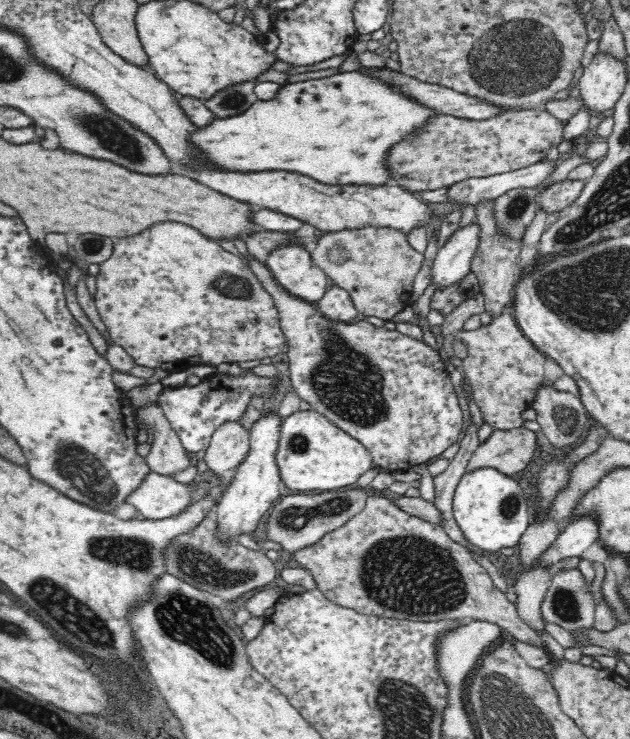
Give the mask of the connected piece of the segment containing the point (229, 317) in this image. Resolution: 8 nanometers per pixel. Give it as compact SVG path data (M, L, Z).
M160 222L159 225L152 226L150 230L144 230L142 234L136 234L136 236L130 238L115 239L112 256L106 262L99 264L99 268L100 272L95 276L96 292L93 300L96 303L96 307L98 307L98 311L100 311L100 319L106 323L108 331L110 331L110 337L116 343L122 345L130 353L135 363L140 366L150 368L162 367L170 373L177 373L194 365L217 366L222 363L241 363L273 357L276 354L280 354L284 350L284 346L287 345L287 340L281 329L280 313L276 306L275 298L264 289L263 283L260 282L249 262L244 257L240 258L240 256L222 249L218 241L206 238L191 226L176 222Z

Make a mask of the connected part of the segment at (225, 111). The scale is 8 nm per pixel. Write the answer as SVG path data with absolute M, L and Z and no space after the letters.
M256 81L228 86L228 88L220 90L210 100L205 100L204 104L216 117L224 118L232 116L232 114L242 114L244 110L250 108L250 104L257 101L254 92L255 84Z

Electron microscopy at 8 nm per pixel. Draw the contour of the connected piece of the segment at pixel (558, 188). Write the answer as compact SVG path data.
M570 180L554 183L540 192L540 207L552 217L559 214L564 207L570 206L584 190L585 180Z

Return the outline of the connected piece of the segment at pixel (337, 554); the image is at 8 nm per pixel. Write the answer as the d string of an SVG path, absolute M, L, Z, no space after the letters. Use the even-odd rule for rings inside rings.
M370 496L360 514L327 532L318 542L291 552L298 564L311 571L317 588L334 603L359 612L388 618L411 621L434 622L440 619L467 618L484 620L508 630L517 641L526 645L544 648L550 658L546 642L536 635L516 614L515 603L508 601L500 588L494 585L486 568L474 560L468 549L454 542L444 527L426 522L408 513L395 500L384 496Z

